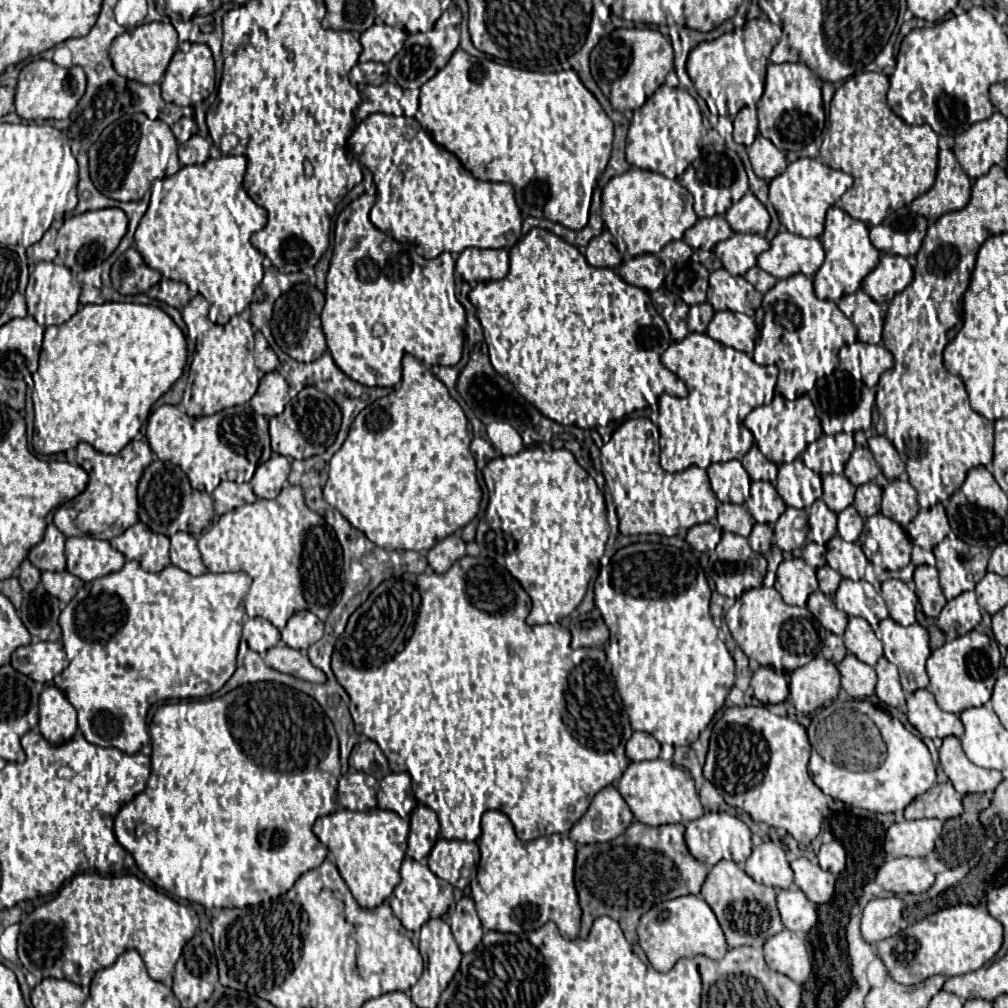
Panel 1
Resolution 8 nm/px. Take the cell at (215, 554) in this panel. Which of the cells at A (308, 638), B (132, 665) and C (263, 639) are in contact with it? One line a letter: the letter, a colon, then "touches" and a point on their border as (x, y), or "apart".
A: touches (303, 610)
B: touches (247, 590)
C: touches (265, 619)

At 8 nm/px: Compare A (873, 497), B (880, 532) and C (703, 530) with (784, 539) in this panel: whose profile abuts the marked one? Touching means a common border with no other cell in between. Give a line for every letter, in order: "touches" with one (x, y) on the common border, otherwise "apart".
A: apart
B: apart
C: apart

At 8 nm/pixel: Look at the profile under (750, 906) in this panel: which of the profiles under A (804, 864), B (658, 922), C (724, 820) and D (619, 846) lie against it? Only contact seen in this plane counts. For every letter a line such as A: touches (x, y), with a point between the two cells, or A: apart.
A: apart
B: touches (716, 918)
C: touches (723, 859)
D: touches (704, 881)

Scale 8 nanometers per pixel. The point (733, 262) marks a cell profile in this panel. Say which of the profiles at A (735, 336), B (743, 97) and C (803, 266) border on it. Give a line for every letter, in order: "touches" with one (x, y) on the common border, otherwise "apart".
A: apart
B: apart
C: touches (761, 252)

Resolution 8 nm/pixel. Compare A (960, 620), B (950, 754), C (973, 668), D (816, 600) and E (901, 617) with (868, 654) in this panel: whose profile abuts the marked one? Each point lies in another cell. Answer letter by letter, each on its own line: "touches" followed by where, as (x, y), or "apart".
A: apart
B: apart
C: apart
D: touches (845, 626)
E: apart

